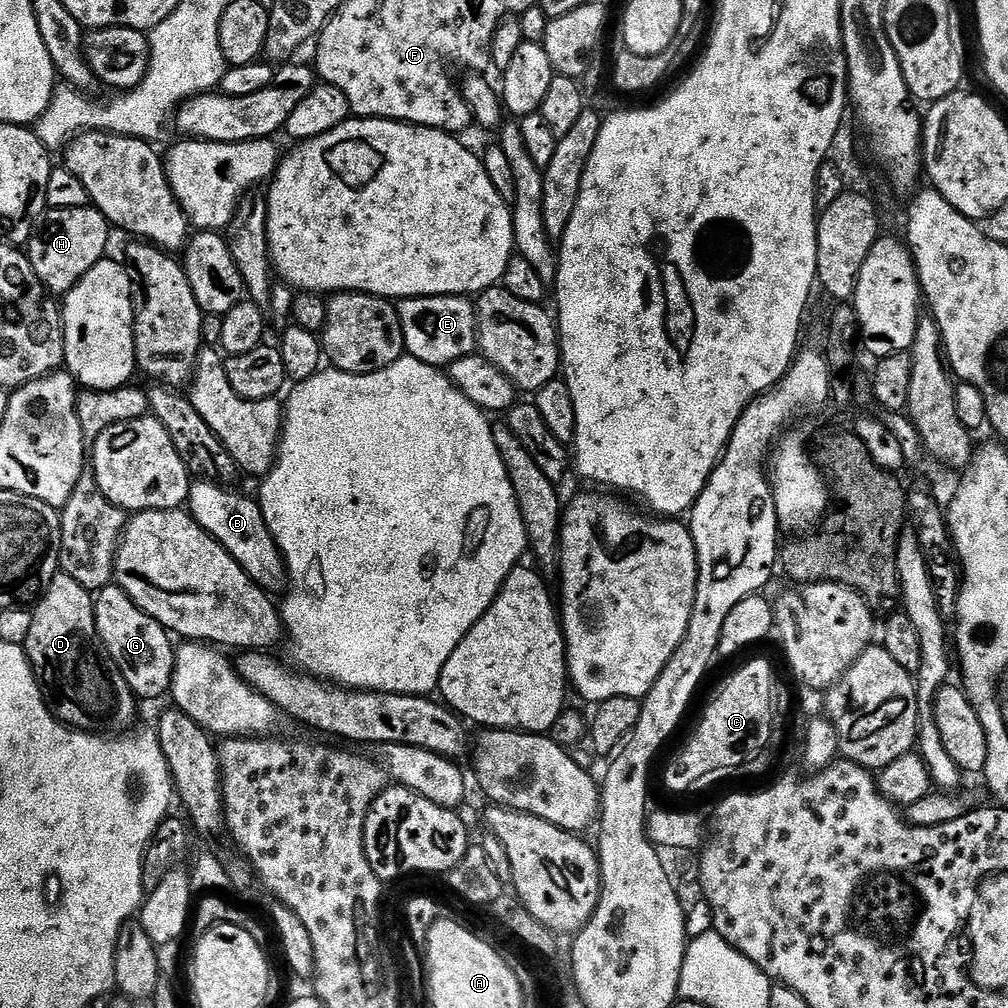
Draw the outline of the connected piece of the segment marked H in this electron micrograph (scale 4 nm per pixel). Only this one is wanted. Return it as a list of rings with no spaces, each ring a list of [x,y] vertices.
[[[82,204],[73,208],[48,208],[35,217],[26,255],[45,289],[49,293],[63,294],[84,276],[86,270],[105,259],[108,232],[108,219],[94,206]]]

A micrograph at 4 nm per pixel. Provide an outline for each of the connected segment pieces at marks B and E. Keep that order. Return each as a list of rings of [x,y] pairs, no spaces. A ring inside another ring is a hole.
[[[215,479],[200,480],[191,485],[186,501],[187,511],[242,566],[253,582],[265,590],[273,590],[285,583],[286,565],[280,547],[264,521],[259,503],[232,488],[223,488]]]
[[[409,296],[398,304],[404,351],[433,366],[447,366],[477,351],[476,310],[468,296]]]

